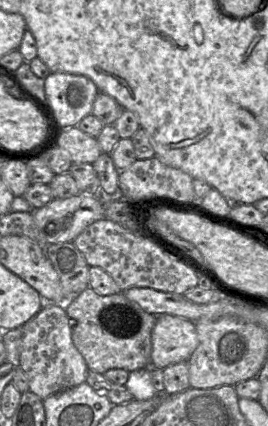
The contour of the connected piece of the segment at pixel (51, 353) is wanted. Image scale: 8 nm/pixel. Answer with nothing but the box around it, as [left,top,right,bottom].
[20,303,89,400]

